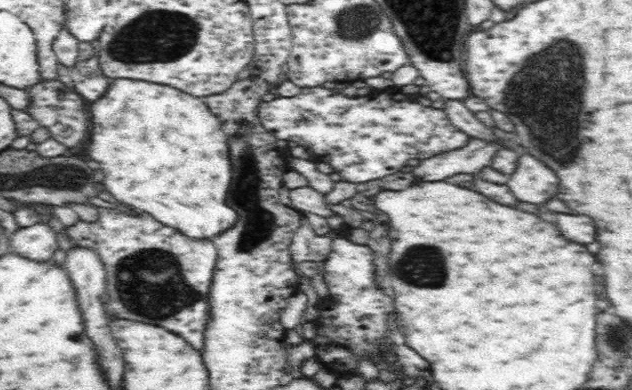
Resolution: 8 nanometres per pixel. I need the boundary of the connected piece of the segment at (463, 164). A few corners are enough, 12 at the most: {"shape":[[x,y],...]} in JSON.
{"shape":[[483,140],[413,168],[417,180],[477,174],[491,166],[501,144]]}

